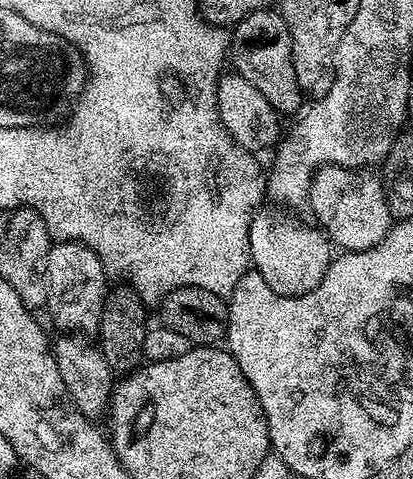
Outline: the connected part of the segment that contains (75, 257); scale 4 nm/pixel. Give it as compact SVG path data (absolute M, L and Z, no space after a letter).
M60 241L52 244L49 251L49 271L47 272L49 295L47 296L46 312L51 312L55 325L64 329L67 333L91 333L98 334L99 325L103 321L103 311L109 296L109 278L103 272L103 264L98 255L88 245L82 245L80 241Z

